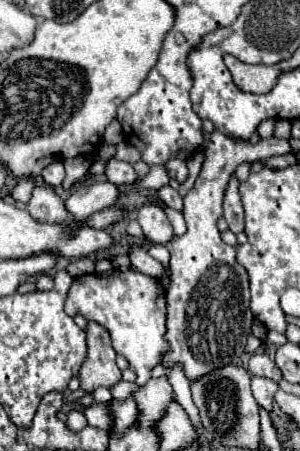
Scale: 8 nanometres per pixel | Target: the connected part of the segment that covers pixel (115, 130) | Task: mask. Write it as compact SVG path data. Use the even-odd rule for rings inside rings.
M113 120L109 126L107 126L107 130L105 130L105 134L103 134L103 142L105 144L119 144L119 142L123 142L123 130L121 130L121 124L117 122L117 120Z

